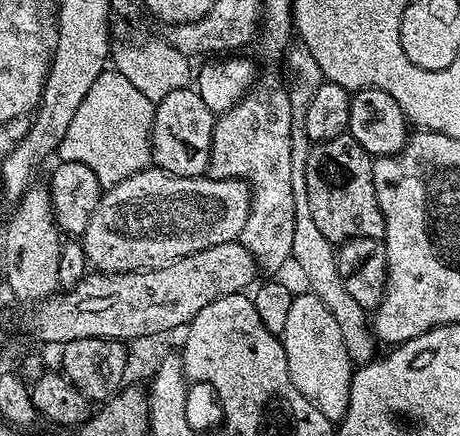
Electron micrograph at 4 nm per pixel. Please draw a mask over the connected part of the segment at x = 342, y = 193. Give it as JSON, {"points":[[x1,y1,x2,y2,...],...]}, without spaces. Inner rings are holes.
{"points":[[349,134,329,139,323,143,314,143,311,148,311,151,306,155,306,187,304,187,304,194,308,197,308,209,312,209,312,218,316,220,320,233,324,233,324,237,328,237,328,241,335,245,341,245,347,243,349,239,359,239,360,237,385,240,386,218,382,216,382,210,376,197,372,156,357,141,350,138],[324,165,338,167,338,169,334,169,334,171,340,171,338,175,344,175,344,171,348,171,348,175,352,175,352,179,344,181,340,185,324,183,324,179,320,179,320,175,328,175,328,171,324,173]]}

